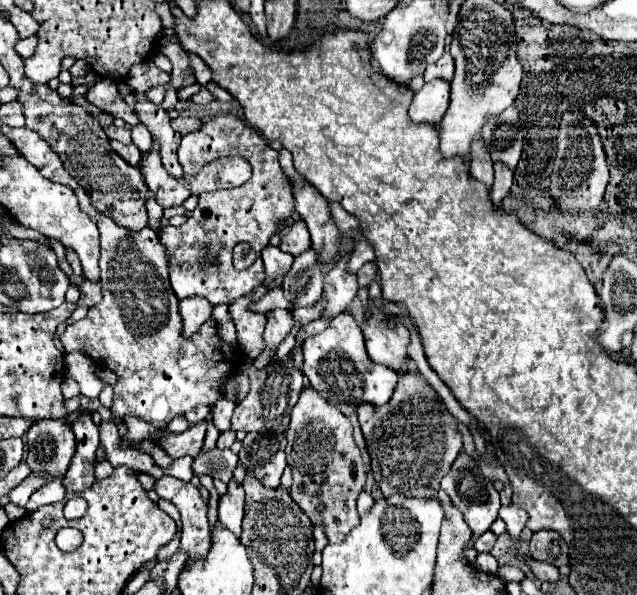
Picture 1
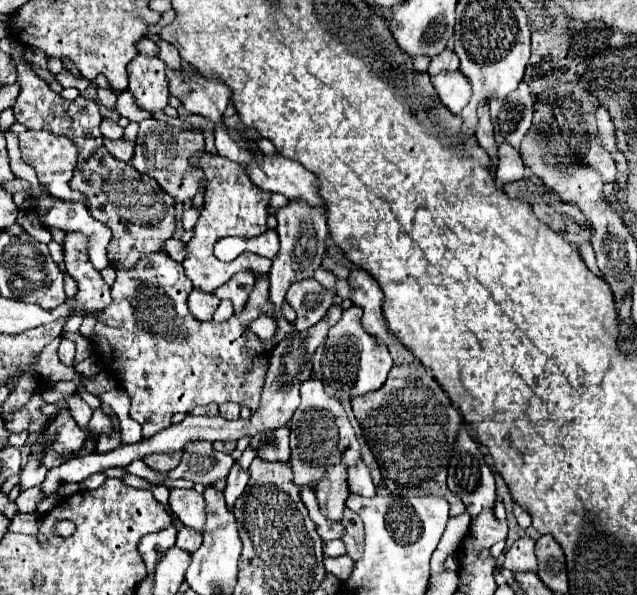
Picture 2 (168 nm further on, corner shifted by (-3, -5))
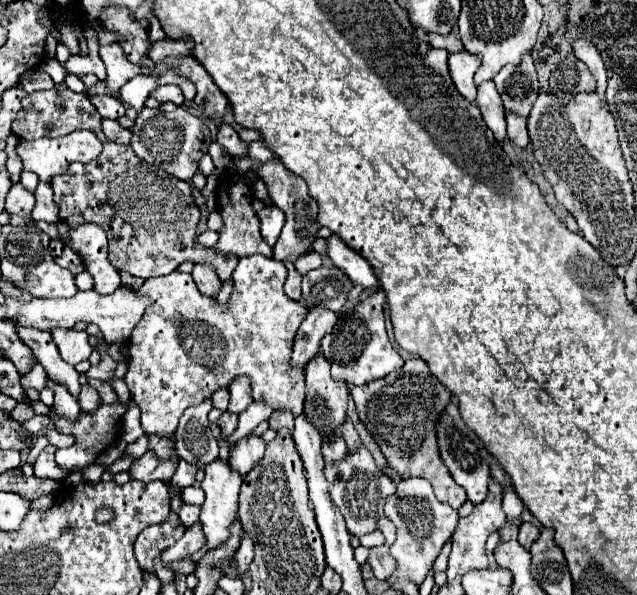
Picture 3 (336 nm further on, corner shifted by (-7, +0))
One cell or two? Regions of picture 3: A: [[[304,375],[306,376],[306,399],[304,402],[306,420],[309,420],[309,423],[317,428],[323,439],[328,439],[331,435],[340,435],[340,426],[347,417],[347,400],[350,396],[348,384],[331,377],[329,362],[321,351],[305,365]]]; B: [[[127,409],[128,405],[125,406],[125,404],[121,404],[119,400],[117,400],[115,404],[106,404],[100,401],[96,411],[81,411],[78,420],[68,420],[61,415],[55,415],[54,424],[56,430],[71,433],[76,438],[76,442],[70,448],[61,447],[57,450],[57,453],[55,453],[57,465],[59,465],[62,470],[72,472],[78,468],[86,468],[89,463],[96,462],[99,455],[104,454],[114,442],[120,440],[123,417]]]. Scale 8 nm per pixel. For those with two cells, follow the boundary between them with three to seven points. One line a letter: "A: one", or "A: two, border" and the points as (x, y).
A: one
B: one

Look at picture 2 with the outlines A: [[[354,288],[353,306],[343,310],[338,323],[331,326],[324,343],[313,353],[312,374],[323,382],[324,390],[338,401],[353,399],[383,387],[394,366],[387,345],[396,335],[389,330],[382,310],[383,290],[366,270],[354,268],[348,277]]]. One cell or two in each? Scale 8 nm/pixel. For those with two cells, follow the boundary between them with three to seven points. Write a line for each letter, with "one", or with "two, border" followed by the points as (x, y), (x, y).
A: two, border (353, 306), (358, 306), (362, 311), (360, 317), (362, 328), (386, 347)

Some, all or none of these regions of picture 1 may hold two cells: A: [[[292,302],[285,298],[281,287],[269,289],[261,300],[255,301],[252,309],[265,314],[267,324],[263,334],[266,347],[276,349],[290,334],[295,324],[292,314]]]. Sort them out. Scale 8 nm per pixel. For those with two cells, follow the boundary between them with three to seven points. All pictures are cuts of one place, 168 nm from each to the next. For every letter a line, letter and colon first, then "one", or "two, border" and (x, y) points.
A: two, border (290, 310), (288, 308), (276, 307), (264, 313)

